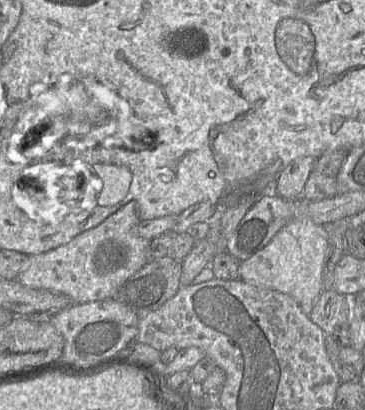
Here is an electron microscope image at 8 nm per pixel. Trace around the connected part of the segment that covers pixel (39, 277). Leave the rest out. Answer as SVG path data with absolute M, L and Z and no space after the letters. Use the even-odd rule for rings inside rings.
M130 201L124 206L122 206L115 213L108 216L102 223L98 226L91 228L87 231L80 233L75 236L70 242L67 244L61 245L57 248L49 250L44 253L29 255L29 265L20 273L17 280L24 286L34 289L44 289L51 292L57 292L67 295L71 298L74 304L84 304L88 302L95 302L105 299L113 298L119 288L137 271L139 271L144 265L146 265L150 261L150 242L152 240L145 239L137 234L137 227L141 224L141 220L138 216L137 211L137 203L135 201Z

